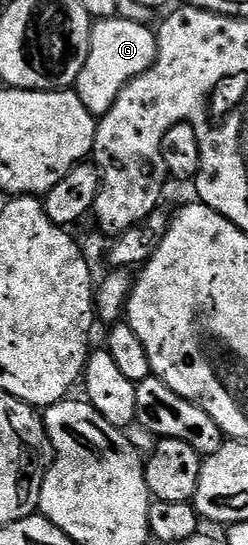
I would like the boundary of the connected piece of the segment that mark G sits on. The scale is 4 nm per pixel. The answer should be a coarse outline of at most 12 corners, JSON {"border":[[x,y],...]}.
{"border":[[112,18],[90,29],[76,90],[95,117],[156,61],[153,26]]}

